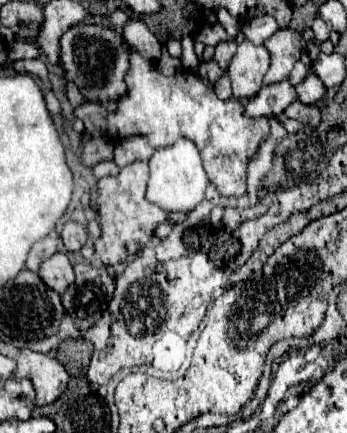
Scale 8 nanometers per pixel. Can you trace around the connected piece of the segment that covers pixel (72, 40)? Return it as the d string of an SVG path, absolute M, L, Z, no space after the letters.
M76 25L62 35L60 47L60 59L66 71L66 79L78 85L86 101L106 101L126 93L124 73L128 69L128 53L122 35L98 25Z

